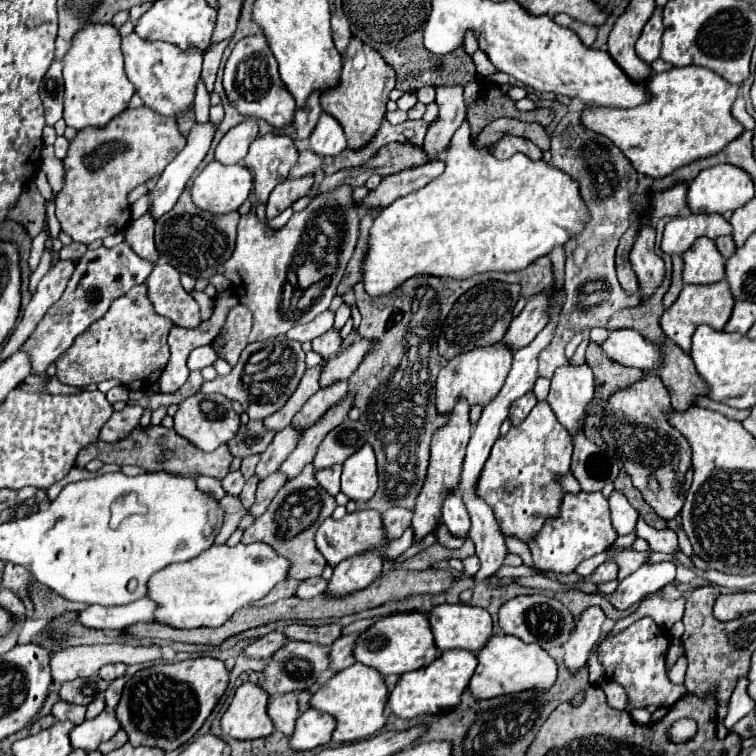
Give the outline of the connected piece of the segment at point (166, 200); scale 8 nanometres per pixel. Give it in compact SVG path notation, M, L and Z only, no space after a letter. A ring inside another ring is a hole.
M210 120L204 124L200 122L194 124L194 128L188 134L188 142L184 150L172 160L172 164L166 166L156 188L150 194L150 202L152 202L150 210L154 218L160 218L176 204L182 190L186 188L186 182L192 178L194 170L198 168L198 164L204 160L206 152L210 150L216 130L218 126Z

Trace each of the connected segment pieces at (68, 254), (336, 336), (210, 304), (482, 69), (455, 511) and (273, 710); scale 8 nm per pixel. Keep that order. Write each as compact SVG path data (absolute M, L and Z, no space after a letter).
M72 242L72 244L68 244L68 246L62 246L60 258L74 258L74 260L78 260L86 250L88 250L88 246L81 243L79 245L79 242Z
M330 328L328 332L324 332L322 336L312 340L312 350L320 352L324 358L332 358L332 356L336 356L340 352L340 344L342 344L340 330Z
M192 292L194 300L198 302L200 306L200 314L202 314L202 320L210 320L212 316L212 308L214 308L214 300L210 296L206 296L204 292Z
M476 50L474 52L474 64L476 64L476 70L478 70L478 74L482 76L482 78L486 78L486 76L490 76L492 72L496 72L496 68L492 66L492 62L488 60L488 56L486 56L486 52L484 50Z
M456 492L446 494L446 498L442 502L442 520L448 526L452 536L458 536L458 538L468 536L470 516L468 516L468 510L464 508L462 498Z
M284 694L284 696L278 696L278 698L270 698L268 716L272 718L276 730L280 730L284 736L290 736L294 732L294 724L296 724L296 718L298 718L296 696Z

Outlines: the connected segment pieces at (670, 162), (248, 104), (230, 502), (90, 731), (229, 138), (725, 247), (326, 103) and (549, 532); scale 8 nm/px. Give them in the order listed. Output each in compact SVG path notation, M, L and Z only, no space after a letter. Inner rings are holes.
M702 66L672 68L664 74L656 74L648 80L652 100L644 106L620 110L620 108L590 108L582 114L582 122L604 136L608 136L634 164L638 174L650 178L670 176L670 172L690 164L690 160L702 160L714 156L714 152L726 148L730 140L742 134L742 124L730 116L730 108L740 90L738 84L726 84L722 76Z
M254 34L254 36L246 36L242 38L224 68L224 90L228 100L232 102L232 106L248 118L262 118L266 120L270 126L274 128L284 128L288 124L292 124L294 120L294 96L290 96L290 92L286 92L286 86L282 84L280 76L278 76L278 64L270 52L270 48L266 46L266 38L262 34Z
M226 496L220 502L226 508L226 518L224 518L224 526L222 526L220 534L216 536L216 544L226 544L230 534L238 528L242 516L248 514L248 508L242 506L242 500L238 496Z
M102 712L100 716L96 716L92 720L84 720L82 724L74 726L70 732L70 742L72 742L74 750L82 748L86 752L92 752L98 748L100 742L110 740L118 730L120 730L120 724L118 724L116 716Z
M246 120L242 124L234 126L218 142L216 160L222 164L238 164L246 156L250 144L256 140L256 136L258 136L256 120Z
M722 236L722 238L718 238L718 240L716 240L716 246L718 246L718 250L720 250L720 254L722 254L724 258L728 258L730 252L734 252L734 248L736 248L732 236Z
M350 38L350 48L342 54L342 76L340 82L330 88L330 92L322 92L320 104L322 110L334 116L346 134L348 148L360 148L378 130L384 114L386 114L386 102L388 94L394 88L394 70L384 62L384 58L374 52L374 48L362 44L358 38Z
M566 492L562 496L560 504L560 514L554 518L548 518L540 532L528 542L534 566L540 570L552 570L552 572L564 572L570 574L576 570L576 566L592 558L598 552L604 552L614 544L618 538L612 522L610 522L610 510L608 510L608 500L604 498L602 492Z

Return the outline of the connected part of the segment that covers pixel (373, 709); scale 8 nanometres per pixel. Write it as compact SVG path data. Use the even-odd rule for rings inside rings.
M356 662L350 668L336 672L326 684L322 684L320 690L312 694L310 708L334 716L336 730L332 734L332 740L344 744L344 742L364 740L376 734L386 724L386 714L384 714L386 702L388 702L388 688L384 684L384 678L374 668Z

